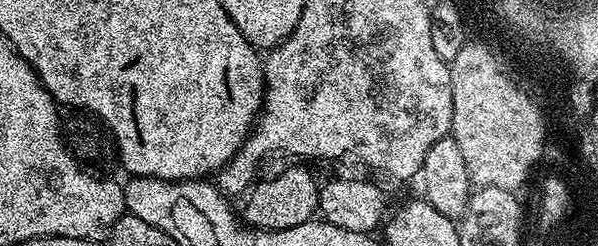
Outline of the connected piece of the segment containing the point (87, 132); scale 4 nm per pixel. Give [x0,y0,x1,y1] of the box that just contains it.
[17,52,117,182]

